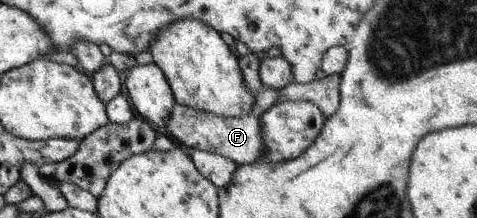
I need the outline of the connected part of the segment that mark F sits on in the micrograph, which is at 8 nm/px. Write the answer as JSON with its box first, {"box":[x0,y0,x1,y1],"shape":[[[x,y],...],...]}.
{"box":[164,104,262,165],"shape":[[[173,104],[167,119],[164,121],[164,131],[174,143],[183,143],[193,149],[215,152],[231,159],[237,165],[252,164],[260,159],[262,141],[260,138],[260,121],[255,117],[218,116],[207,112],[198,112],[196,109]]]}

